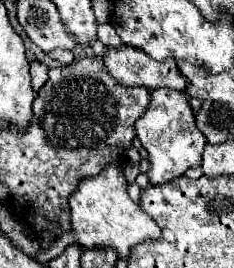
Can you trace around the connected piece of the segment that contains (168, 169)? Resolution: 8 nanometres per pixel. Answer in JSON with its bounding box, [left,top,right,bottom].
[136,89,204,185]

